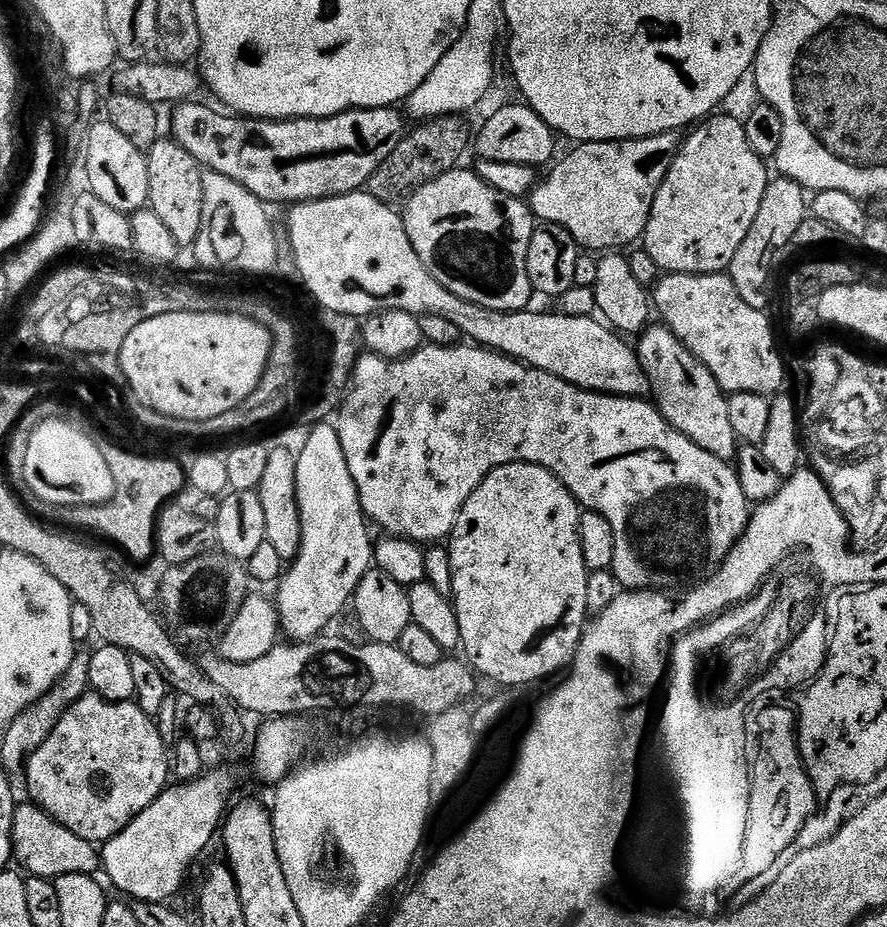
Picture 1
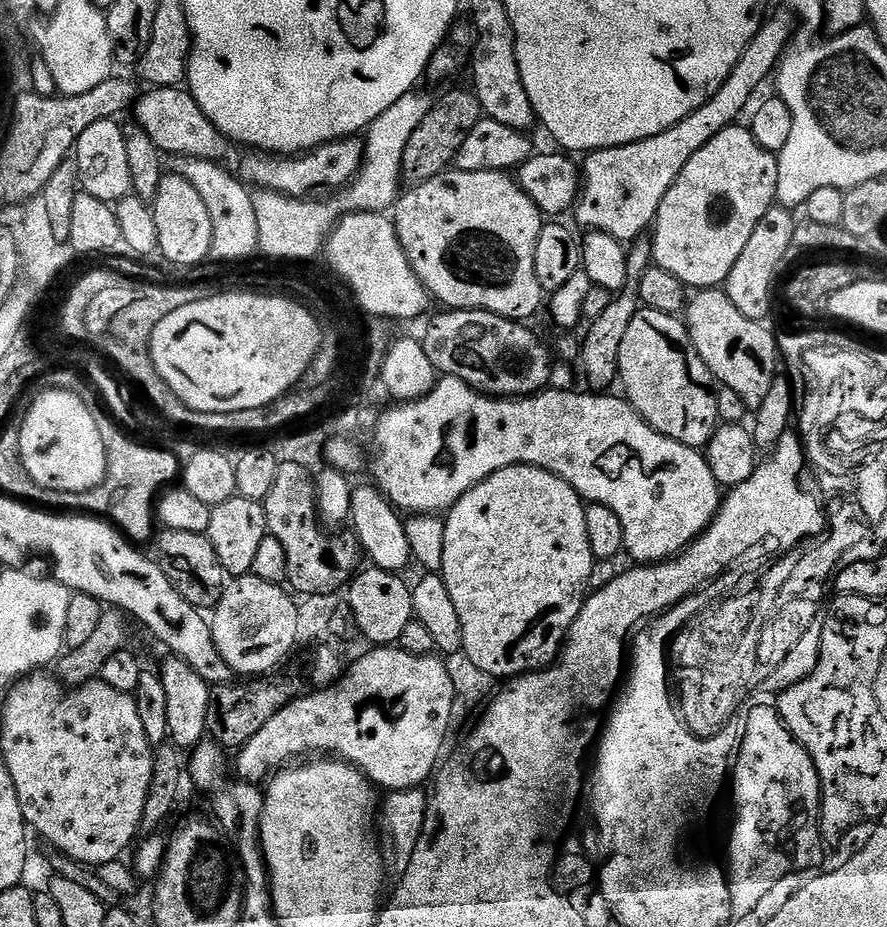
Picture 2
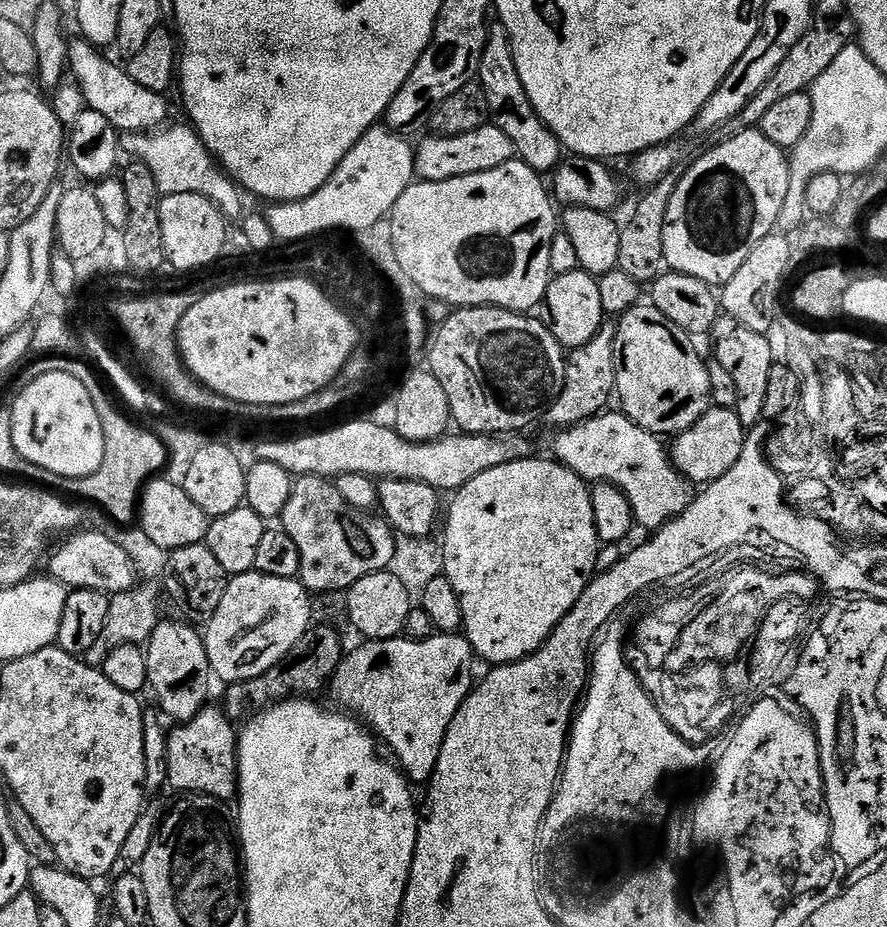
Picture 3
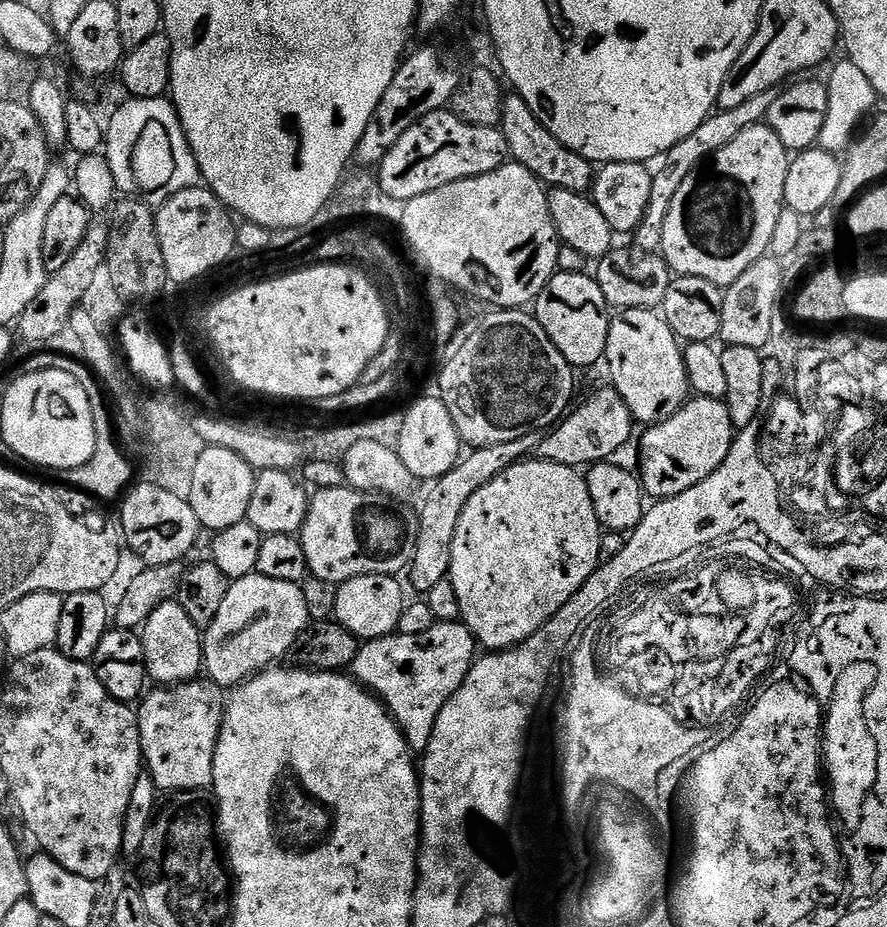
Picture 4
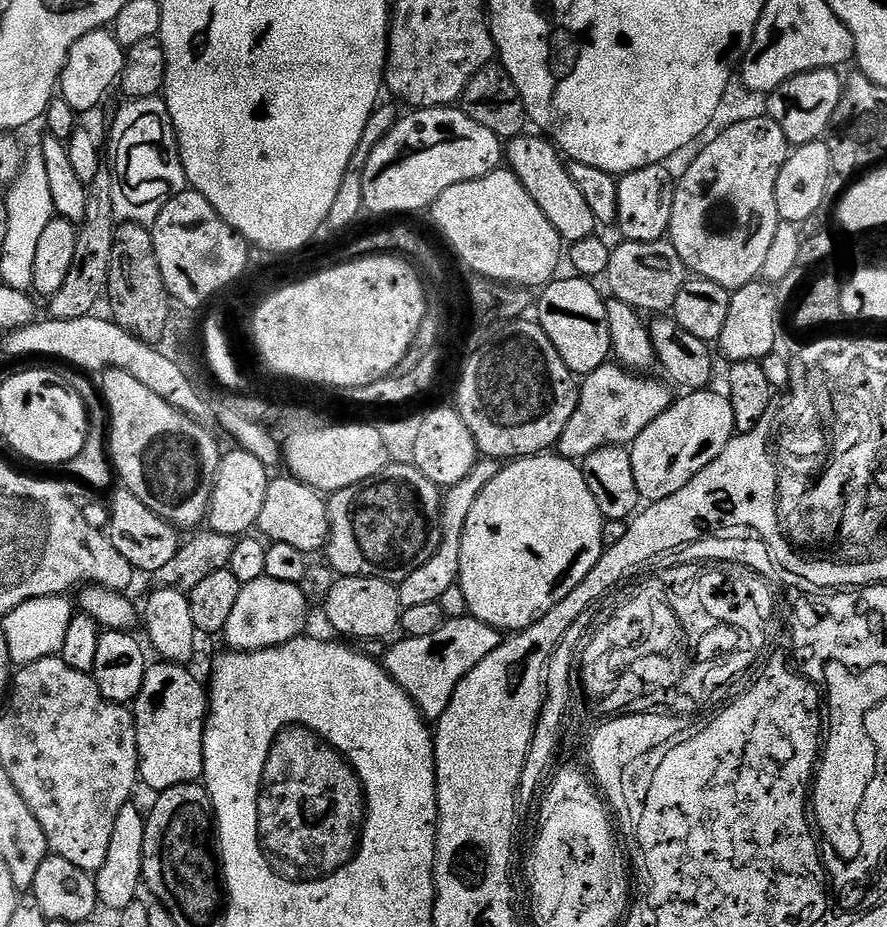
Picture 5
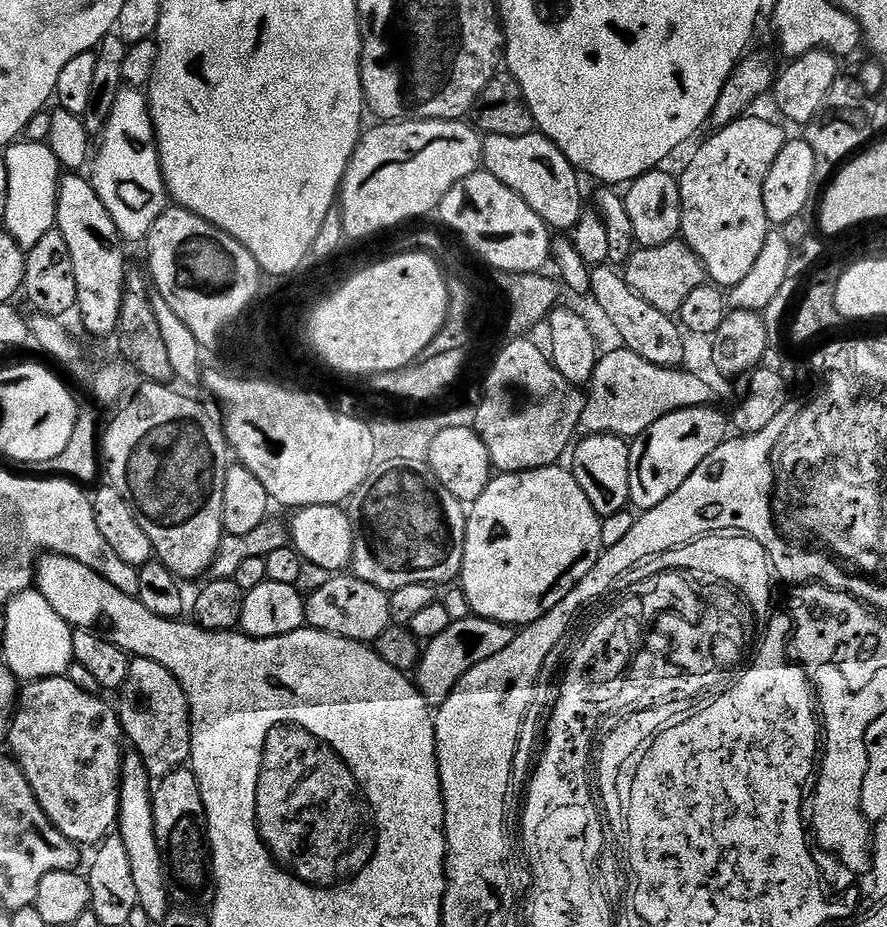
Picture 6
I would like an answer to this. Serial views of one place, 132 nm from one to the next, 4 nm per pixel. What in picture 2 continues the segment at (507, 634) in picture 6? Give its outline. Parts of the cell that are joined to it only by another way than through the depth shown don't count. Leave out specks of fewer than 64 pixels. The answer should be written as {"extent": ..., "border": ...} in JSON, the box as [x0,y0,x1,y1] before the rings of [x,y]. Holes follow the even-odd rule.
{"extent":[235,646,456,792],"border":[[[376,646],[368,651],[372,652],[354,661],[349,668],[347,665],[346,671],[335,684],[317,687],[312,690],[316,692],[309,696],[300,694],[278,710],[262,730],[250,737],[235,753],[235,775],[249,782],[264,782],[277,770],[283,769],[291,761],[288,760],[291,756],[316,752],[312,754],[331,754],[359,768],[380,790],[410,792],[424,786],[420,784],[428,779],[429,783],[441,761],[440,751],[444,748],[448,727],[454,724],[452,707],[456,694],[445,661],[436,654],[415,656],[398,646]]]}

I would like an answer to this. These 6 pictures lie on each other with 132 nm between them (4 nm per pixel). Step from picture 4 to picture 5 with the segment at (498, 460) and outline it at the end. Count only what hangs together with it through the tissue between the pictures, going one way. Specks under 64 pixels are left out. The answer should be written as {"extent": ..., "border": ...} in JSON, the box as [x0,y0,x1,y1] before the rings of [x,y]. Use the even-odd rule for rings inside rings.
{"extent":[399,458,500,609],"border":[[[482,458],[477,461],[468,477],[447,489],[441,497],[440,518],[438,521],[439,540],[437,548],[429,555],[428,559],[420,564],[402,581],[399,581],[399,602],[403,609],[410,606],[422,606],[427,602],[438,602],[452,586],[459,581],[461,560],[461,536],[464,533],[466,518],[470,509],[477,501],[478,494],[495,478],[500,466],[497,461]]]}

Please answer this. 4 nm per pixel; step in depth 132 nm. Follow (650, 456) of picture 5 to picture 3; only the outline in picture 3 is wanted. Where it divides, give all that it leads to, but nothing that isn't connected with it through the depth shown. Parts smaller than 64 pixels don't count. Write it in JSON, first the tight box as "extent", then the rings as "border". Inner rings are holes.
{"extent":[670,407,746,486],"border":[[[709,407],[708,411],[690,426],[690,430],[681,432],[670,444],[670,459],[672,465],[684,475],[684,479],[696,486],[707,486],[713,480],[722,478],[734,462],[742,454],[742,446],[746,430],[738,418],[738,414],[731,408]]]}

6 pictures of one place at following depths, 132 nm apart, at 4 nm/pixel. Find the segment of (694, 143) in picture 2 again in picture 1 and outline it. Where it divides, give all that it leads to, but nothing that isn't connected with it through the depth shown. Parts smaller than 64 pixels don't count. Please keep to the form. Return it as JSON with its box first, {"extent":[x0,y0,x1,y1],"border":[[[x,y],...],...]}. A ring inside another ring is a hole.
{"extent":[530,132,681,254],"border":[[[667,132],[666,134],[658,134],[657,136],[647,136],[646,138],[638,138],[637,140],[607,140],[606,142],[590,142],[589,144],[580,142],[575,145],[576,148],[569,156],[561,155],[547,169],[548,177],[541,179],[536,187],[530,193],[530,207],[533,216],[537,221],[546,224],[557,224],[562,226],[562,230],[570,230],[570,234],[581,246],[581,249],[587,250],[592,254],[604,254],[609,250],[624,250],[627,244],[632,244],[641,239],[646,230],[646,226],[650,222],[650,210],[654,206],[654,198],[658,194],[658,190],[662,186],[662,182],[666,178],[666,174],[670,170],[670,166],[674,162],[674,158],[680,153],[681,137],[676,132]]]}

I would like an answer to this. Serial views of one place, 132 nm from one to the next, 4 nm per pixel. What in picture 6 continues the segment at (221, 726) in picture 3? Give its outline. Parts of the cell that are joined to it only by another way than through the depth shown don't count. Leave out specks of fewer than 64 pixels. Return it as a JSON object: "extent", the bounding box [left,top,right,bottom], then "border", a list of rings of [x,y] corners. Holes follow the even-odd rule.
{"extent":[118,660,192,781],"border":[[[132,660],[130,674],[118,689],[118,715],[127,743],[140,753],[149,777],[160,781],[163,776],[185,767],[192,758],[192,721],[188,699],[174,674],[153,660]]]}

